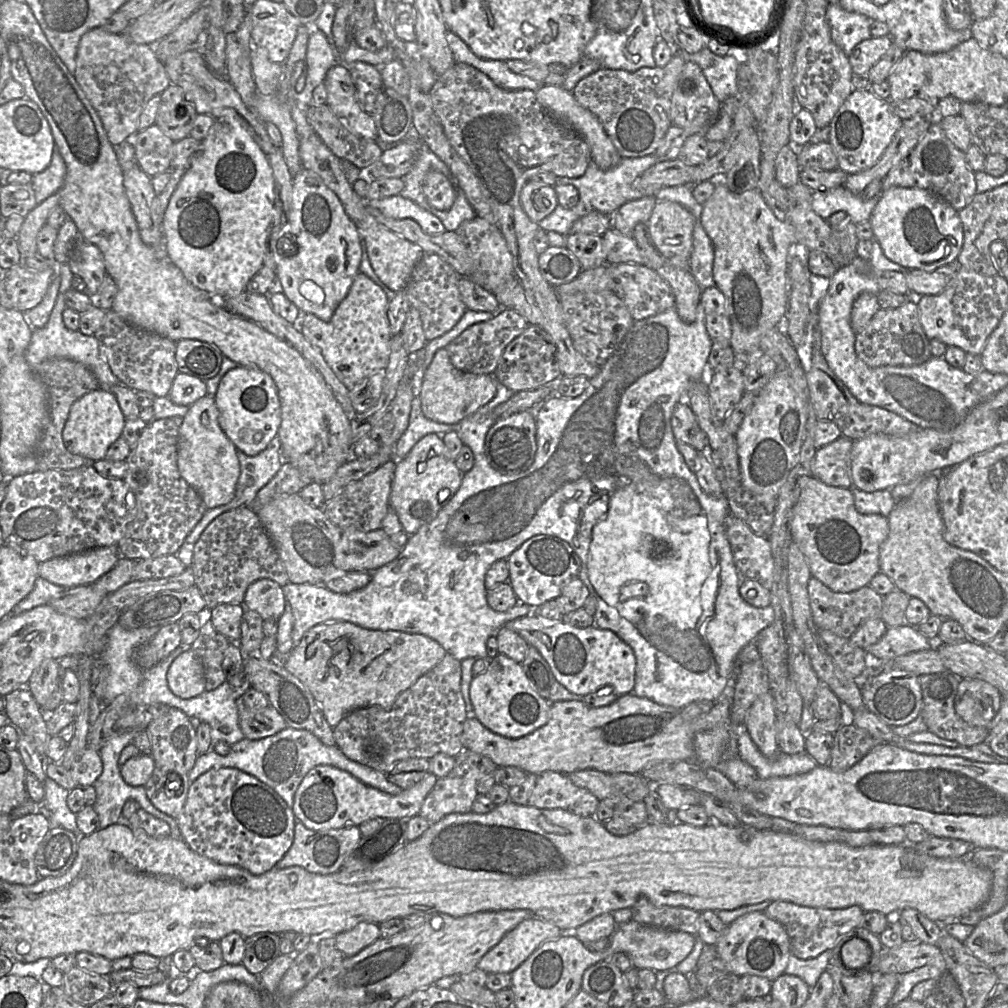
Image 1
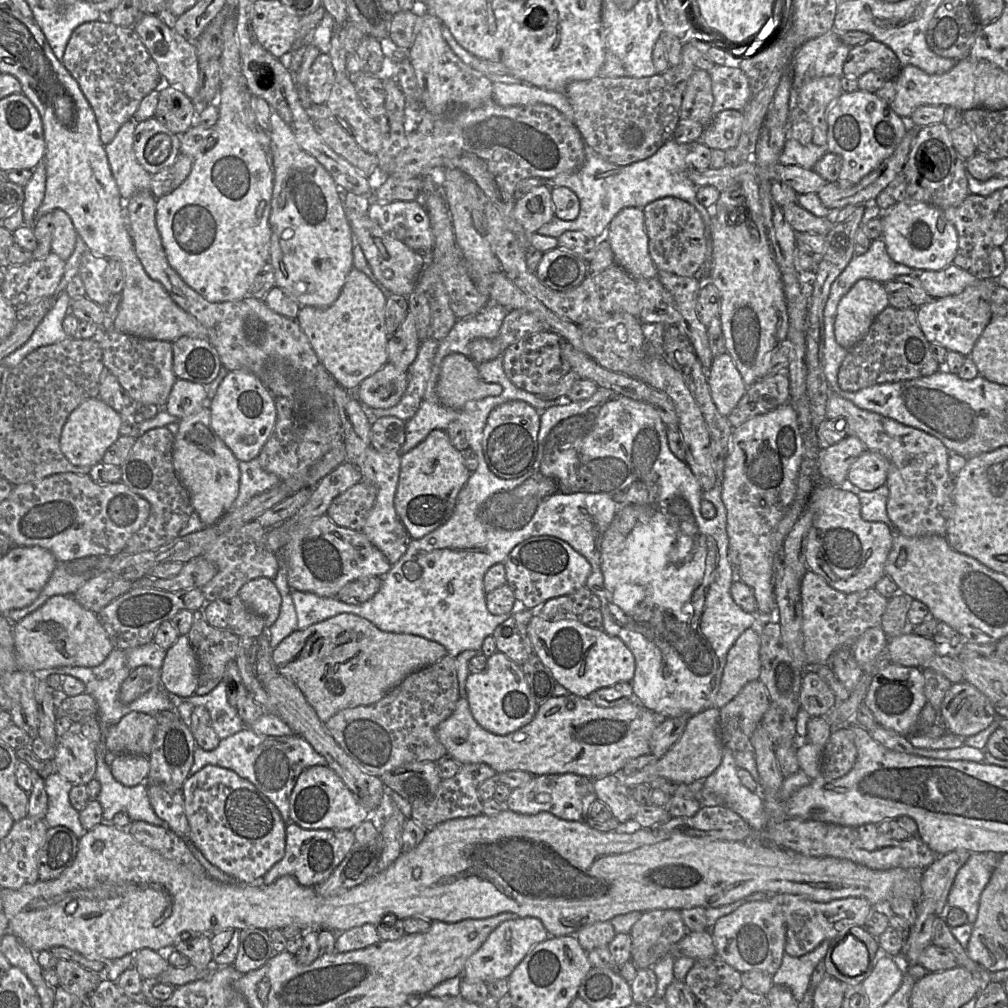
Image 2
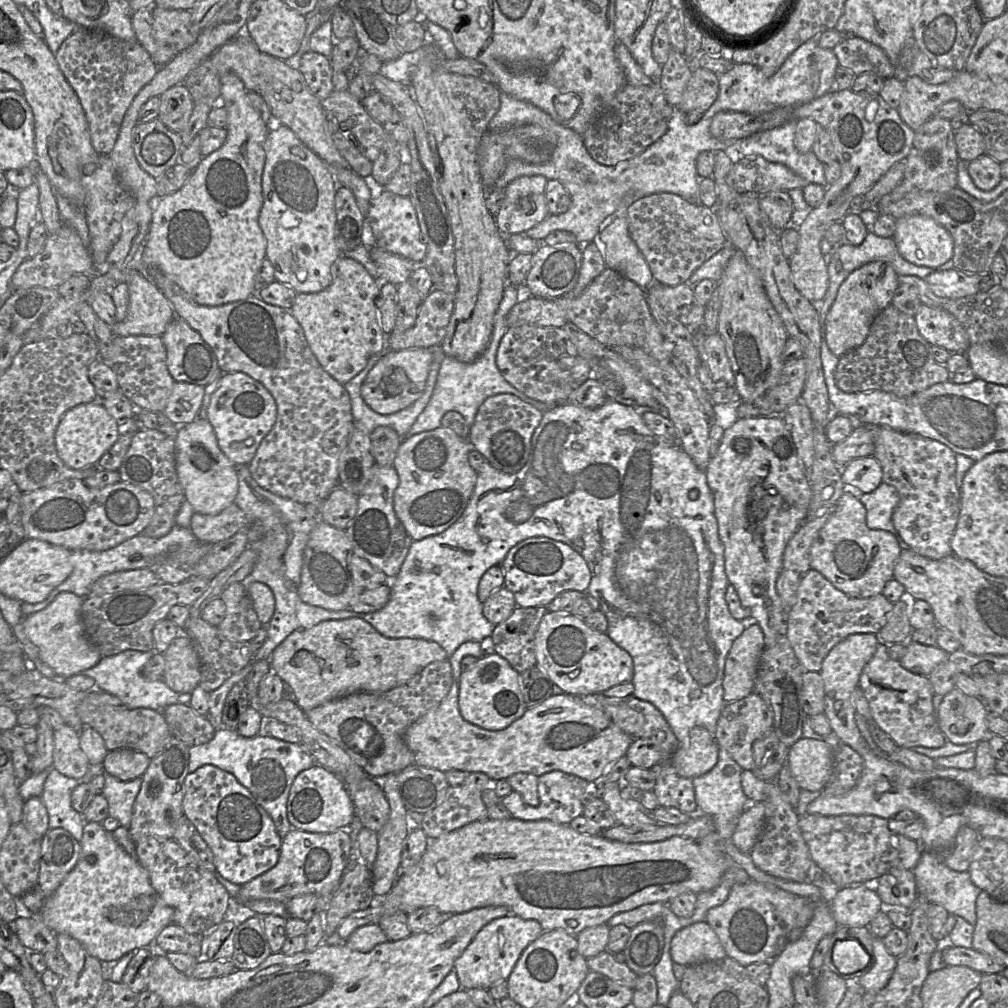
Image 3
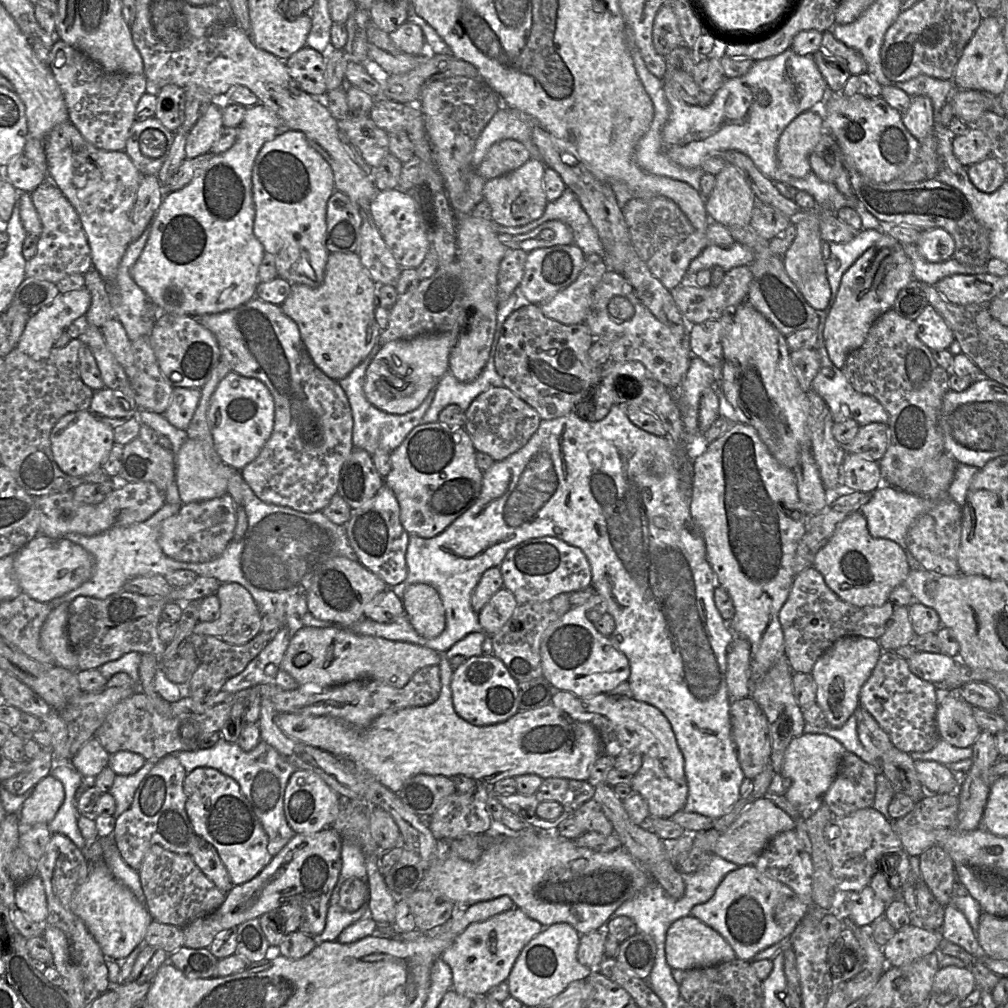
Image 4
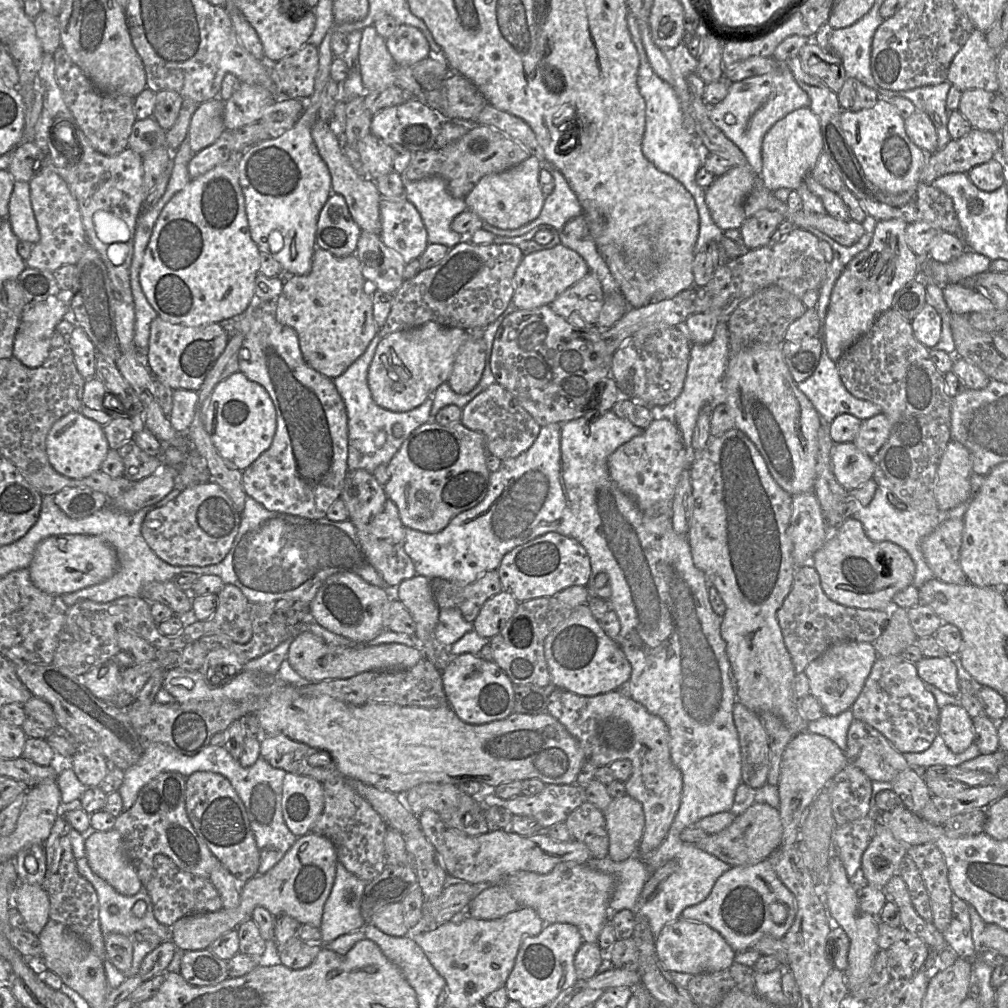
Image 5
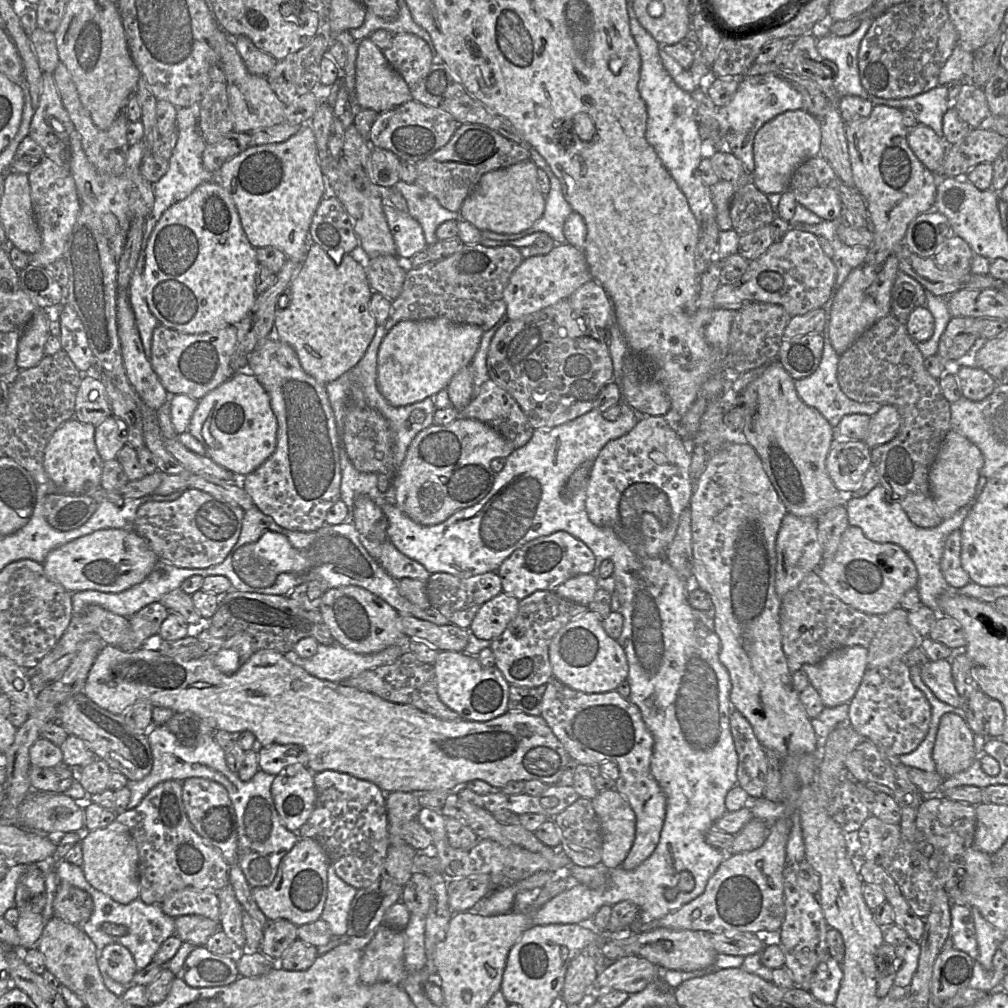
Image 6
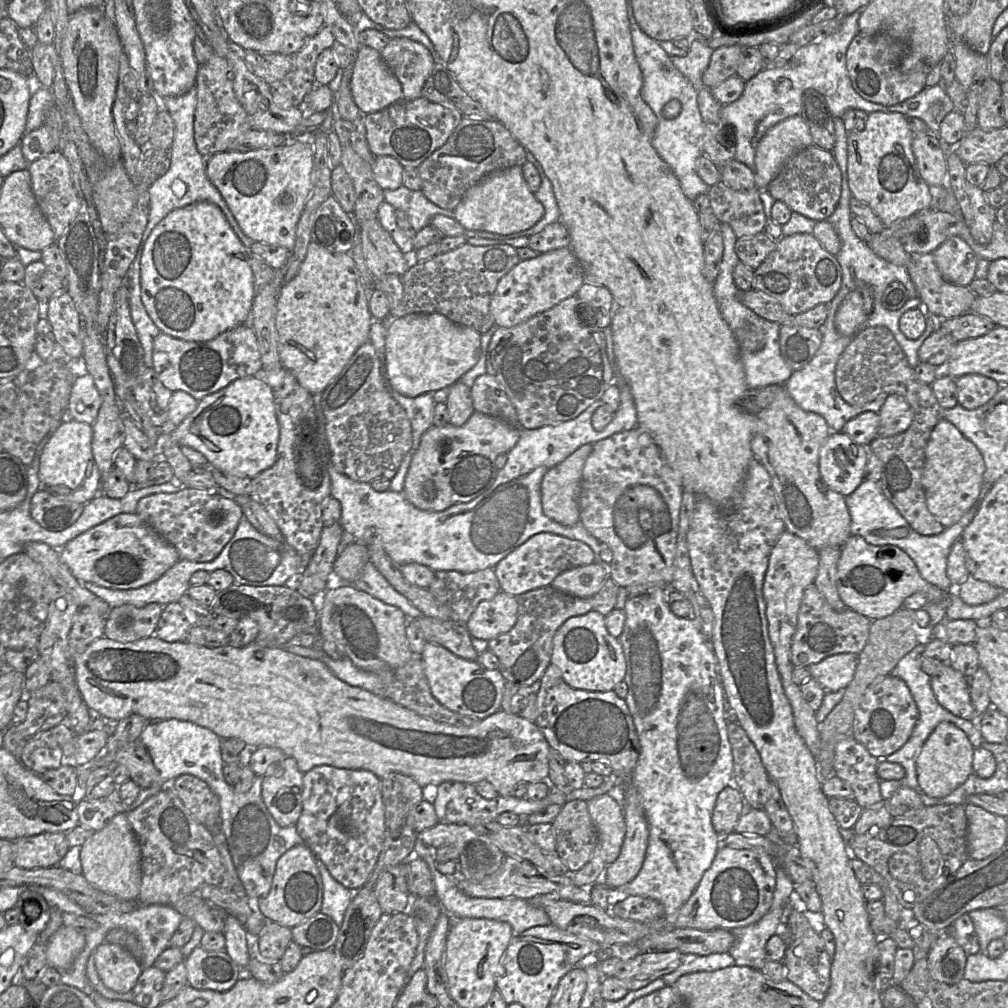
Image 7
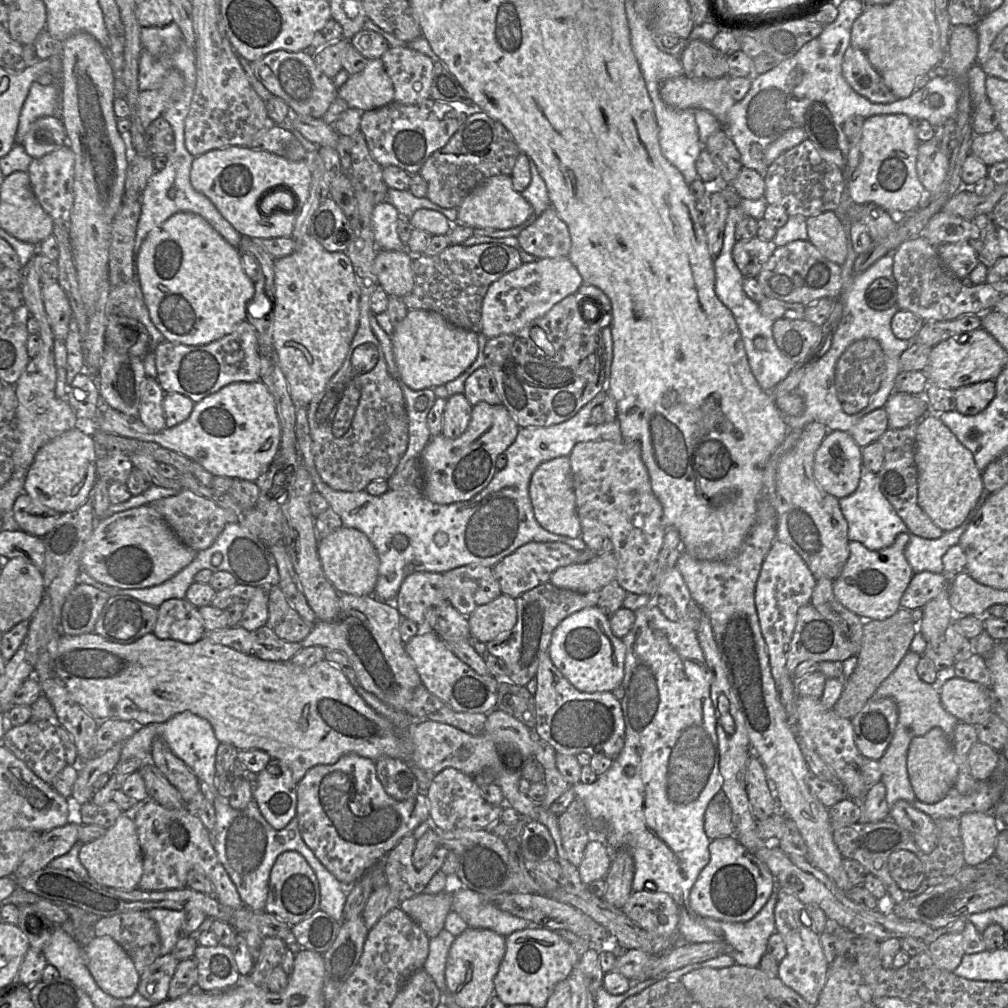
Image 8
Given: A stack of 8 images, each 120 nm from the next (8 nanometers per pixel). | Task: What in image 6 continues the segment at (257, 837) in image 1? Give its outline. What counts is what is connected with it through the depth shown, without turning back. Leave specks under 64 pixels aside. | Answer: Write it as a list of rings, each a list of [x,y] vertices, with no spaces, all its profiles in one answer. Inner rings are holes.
[[[190,777],[182,783],[182,801],[195,831],[208,843],[220,849],[229,866],[238,864],[236,814],[227,789],[220,783],[202,777]]]

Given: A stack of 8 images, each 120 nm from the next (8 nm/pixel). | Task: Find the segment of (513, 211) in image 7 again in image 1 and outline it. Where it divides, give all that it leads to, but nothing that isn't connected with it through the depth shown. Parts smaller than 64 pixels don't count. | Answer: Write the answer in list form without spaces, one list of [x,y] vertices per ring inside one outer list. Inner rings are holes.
[[[529,180],[520,194],[520,202],[528,217],[539,224],[550,215],[558,205],[557,194],[553,186]]]

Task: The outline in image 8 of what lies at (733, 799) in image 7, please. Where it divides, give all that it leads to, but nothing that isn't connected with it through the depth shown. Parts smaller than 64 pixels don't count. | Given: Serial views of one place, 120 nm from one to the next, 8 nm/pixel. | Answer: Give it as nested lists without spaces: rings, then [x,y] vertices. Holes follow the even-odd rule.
[[[722,790],[712,797],[705,810],[704,831],[711,840],[725,836],[735,836],[732,809]]]

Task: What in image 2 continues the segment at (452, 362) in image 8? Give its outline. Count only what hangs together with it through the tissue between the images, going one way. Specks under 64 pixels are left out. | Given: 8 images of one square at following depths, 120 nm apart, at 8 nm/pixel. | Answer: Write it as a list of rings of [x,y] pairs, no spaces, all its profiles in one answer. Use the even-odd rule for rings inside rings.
[[[387,362],[380,370],[364,379],[355,390],[355,398],[361,405],[370,408],[388,409],[395,406],[403,396],[407,387],[407,373],[398,371]]]

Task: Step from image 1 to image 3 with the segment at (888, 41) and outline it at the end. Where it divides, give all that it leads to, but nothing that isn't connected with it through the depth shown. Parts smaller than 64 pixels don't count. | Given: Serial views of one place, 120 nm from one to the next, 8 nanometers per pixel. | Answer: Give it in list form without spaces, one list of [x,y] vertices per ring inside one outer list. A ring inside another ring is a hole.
[[[846,36],[832,50],[838,59],[839,66],[849,69],[855,76],[873,73],[882,79],[895,77],[895,68],[885,51],[860,37]]]

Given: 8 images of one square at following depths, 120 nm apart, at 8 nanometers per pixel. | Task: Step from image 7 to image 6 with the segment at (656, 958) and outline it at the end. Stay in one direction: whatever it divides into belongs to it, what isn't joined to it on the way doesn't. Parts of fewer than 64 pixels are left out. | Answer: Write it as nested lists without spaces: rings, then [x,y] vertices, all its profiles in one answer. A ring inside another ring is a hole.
[[[627,956],[597,975],[594,992],[618,990],[631,995],[658,981],[663,970],[667,969],[661,969],[643,957]]]

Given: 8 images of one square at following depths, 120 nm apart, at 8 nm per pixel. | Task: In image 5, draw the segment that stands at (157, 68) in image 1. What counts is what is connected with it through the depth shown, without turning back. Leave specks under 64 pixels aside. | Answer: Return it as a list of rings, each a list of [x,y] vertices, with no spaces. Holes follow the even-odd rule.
[[[62,46],[53,53],[53,59],[56,81],[65,104],[76,121],[76,127],[84,133],[94,150],[106,156],[115,156],[127,149],[132,127],[137,121],[135,98],[100,93]]]

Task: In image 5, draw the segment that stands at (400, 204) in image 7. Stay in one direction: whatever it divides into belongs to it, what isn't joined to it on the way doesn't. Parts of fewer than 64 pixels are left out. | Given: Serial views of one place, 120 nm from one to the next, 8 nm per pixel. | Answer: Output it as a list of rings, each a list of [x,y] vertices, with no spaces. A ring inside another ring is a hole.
[[[431,176],[417,181],[405,181],[405,197],[420,213],[427,230],[429,243],[443,244],[451,249],[466,239],[467,236],[462,236],[451,229],[453,219],[467,209],[465,199],[453,197],[443,178]]]

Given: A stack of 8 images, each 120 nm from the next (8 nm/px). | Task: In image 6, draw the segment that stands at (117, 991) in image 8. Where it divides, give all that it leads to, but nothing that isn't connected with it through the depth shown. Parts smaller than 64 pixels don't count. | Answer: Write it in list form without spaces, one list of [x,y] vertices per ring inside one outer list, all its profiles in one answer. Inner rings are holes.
[[[113,943],[103,948],[100,961],[105,972],[116,982],[129,985],[137,972],[131,952],[124,946]]]

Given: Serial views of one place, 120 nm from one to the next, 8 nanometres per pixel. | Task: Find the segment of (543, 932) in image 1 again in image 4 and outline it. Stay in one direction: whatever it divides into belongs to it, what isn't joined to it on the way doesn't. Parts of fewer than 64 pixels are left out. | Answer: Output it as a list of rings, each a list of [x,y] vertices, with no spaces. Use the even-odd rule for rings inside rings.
[[[517,907],[470,924],[440,956],[451,969],[451,989],[459,994],[487,995],[500,983],[507,981],[522,949],[542,930],[543,926],[538,921]]]

